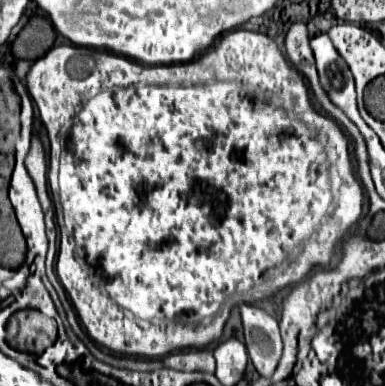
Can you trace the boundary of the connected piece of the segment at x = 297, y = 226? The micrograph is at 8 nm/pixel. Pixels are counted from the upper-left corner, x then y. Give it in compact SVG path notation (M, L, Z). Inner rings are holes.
M238 28L236 31L224 33L216 41L216 45L212 45L201 55L190 63L182 63L182 65L150 66L140 65L128 57L102 51L102 49L88 49L78 45L56 45L44 57L34 61L26 77L28 91L40 111L40 119L50 137L48 182L60 233L59 253L55 265L58 279L68 291L72 305L80 317L82 326L86 327L87 334L96 343L108 347L110 351L119 355L154 359L154 357L164 357L166 353L176 349L208 345L212 339L220 337L222 325L228 319L228 313L230 313L230 307L234 305L236 295L240 297L240 301L252 301L254 297L256 299L268 297L290 283L303 280L315 267L327 267L331 263L339 242L362 215L365 192L362 184L358 183L358 179L352 173L346 135L342 133L342 129L336 125L334 119L314 111L305 79L302 79L302 75L284 59L284 55L280 53L280 49L270 37L257 31ZM240 201L242 201L242 215L230 215L230 213L240 213L236 211L240 207L238 205ZM122 309L130 311L134 317L142 321L150 321L150 319L154 321L150 323L150 327L140 327L134 319L126 317Z

